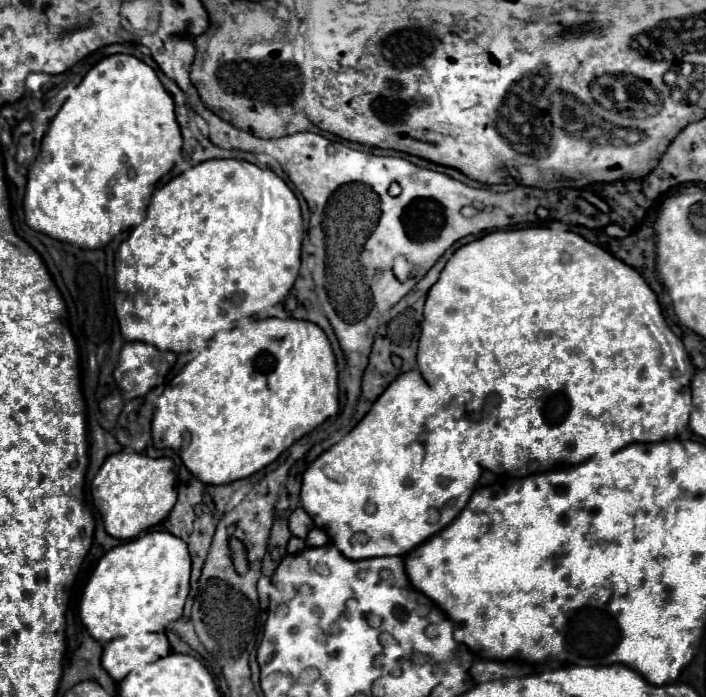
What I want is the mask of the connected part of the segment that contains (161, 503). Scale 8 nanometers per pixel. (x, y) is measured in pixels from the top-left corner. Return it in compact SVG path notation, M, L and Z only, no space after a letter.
M118 452L106 458L106 462L102 464L102 468L98 470L98 474L92 480L90 486L94 506L100 510L102 520L104 520L104 528L110 536L118 538L118 540L130 540L136 538L140 532L160 524L168 514L170 508L174 508L177 501L176 492L176 474L174 474L174 462L170 458L148 458L144 454L136 454L136 452Z

